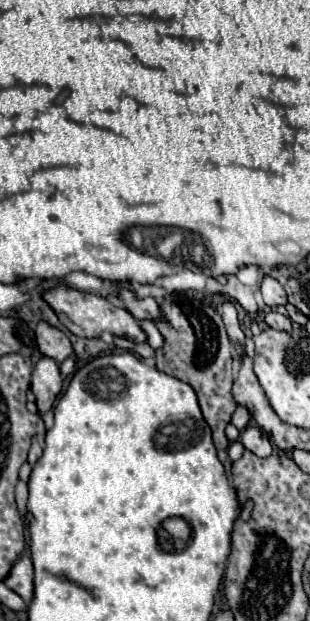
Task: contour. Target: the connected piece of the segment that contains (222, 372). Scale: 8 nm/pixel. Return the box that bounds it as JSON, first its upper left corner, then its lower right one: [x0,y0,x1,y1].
[154,291,236,461]

